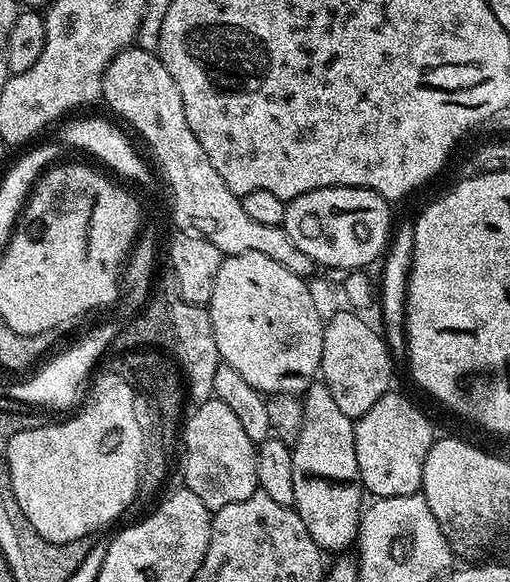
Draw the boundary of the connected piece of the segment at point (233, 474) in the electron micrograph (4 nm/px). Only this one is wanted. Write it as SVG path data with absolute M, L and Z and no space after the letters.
M210 399L199 403L194 409L190 417L185 417L186 429L182 432L186 453L182 456L181 483L211 510L252 498L252 494L259 491L256 474L258 449L252 438L248 438L244 426L240 426L236 414L232 414L224 402Z

